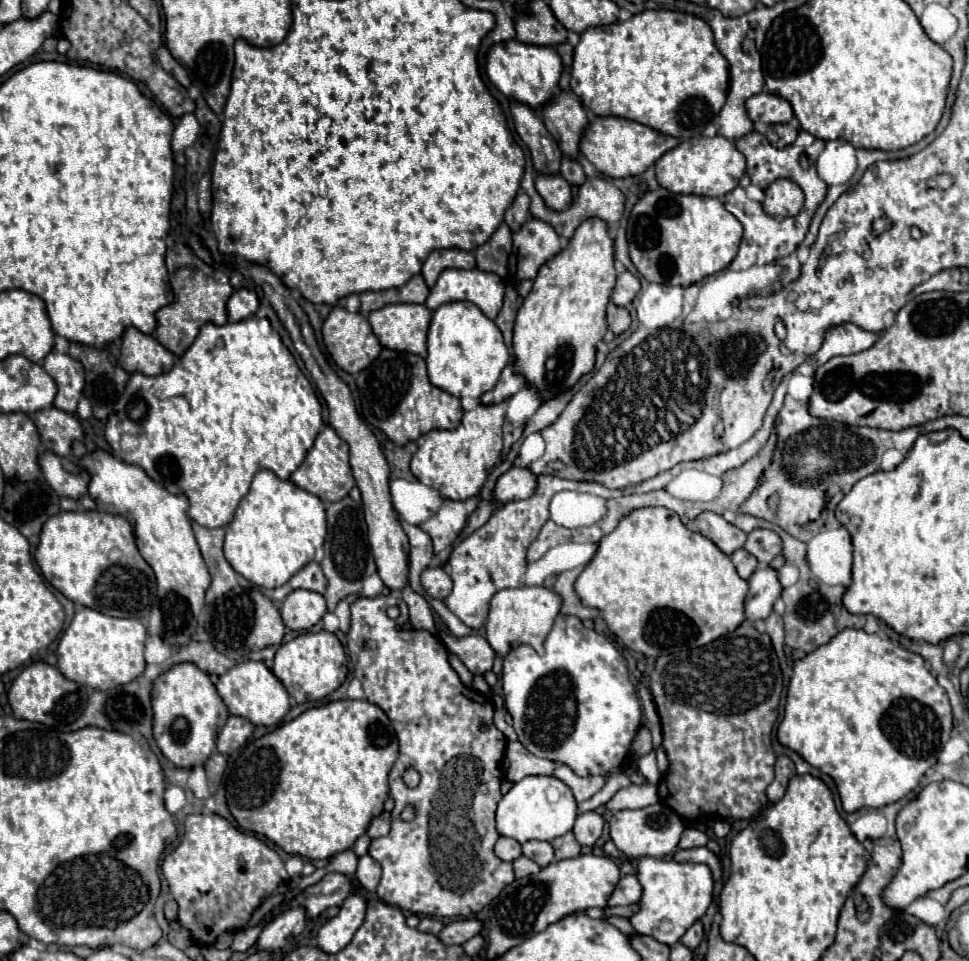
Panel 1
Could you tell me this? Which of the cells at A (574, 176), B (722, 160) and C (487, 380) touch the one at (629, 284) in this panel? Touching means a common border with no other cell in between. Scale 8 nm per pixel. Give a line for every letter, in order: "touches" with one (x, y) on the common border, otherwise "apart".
A: apart
B: apart
C: apart

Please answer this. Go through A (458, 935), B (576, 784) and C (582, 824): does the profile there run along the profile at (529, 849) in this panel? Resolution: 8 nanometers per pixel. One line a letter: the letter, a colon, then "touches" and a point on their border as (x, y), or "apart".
A: apart
B: apart
C: apart

